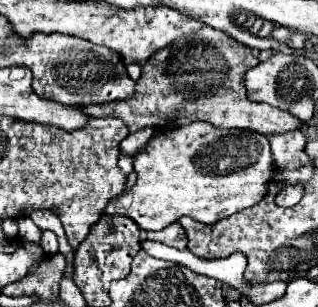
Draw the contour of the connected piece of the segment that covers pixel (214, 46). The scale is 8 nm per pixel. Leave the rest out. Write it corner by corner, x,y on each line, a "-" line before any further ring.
204,27
198,33
176,39
176,43
156,51
142,67
142,77
136,81
136,93
132,95
132,99
106,105
86,105
82,107
82,111
92,117
118,117
126,123
130,133
142,127
182,127
194,121
208,121
220,129
250,129
264,135
284,135
300,129
302,121
294,119
294,115
290,115
288,111
278,111
268,103
254,103
248,99
244,75
258,63
260,59
252,55
250,47
238,43
236,39
230,39
230,35
226,35
224,31

